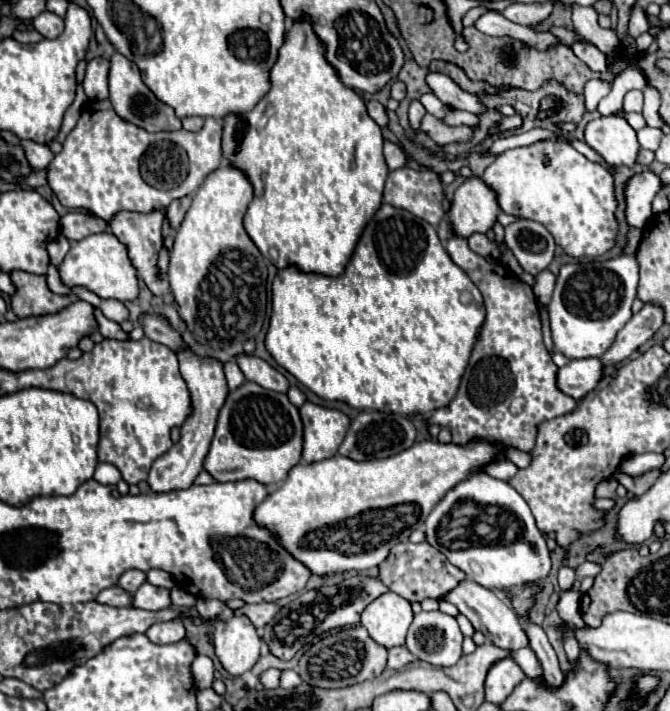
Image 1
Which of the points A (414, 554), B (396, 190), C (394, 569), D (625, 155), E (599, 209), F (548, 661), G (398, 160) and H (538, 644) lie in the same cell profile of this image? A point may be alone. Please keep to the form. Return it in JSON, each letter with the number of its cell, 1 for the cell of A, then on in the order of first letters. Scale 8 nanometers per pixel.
{"A":1,"B":2,"C":1,"D":3,"E":4,"F":5,"G":6,"H":5}

